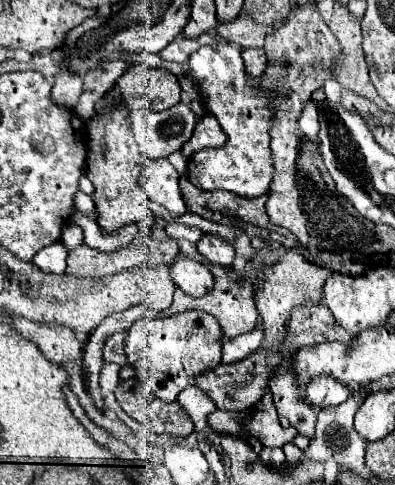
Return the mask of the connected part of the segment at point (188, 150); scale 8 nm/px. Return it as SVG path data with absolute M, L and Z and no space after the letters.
M212 115L202 117L202 119L198 121L196 129L194 129L194 135L192 135L192 137L188 139L188 143L184 145L182 153L184 153L186 157L190 157L192 153L196 153L196 151L200 151L200 149L204 149L204 147L218 147L218 145L226 139L226 135L222 133L220 127L214 127L214 125L216 125L216 119L214 119Z

